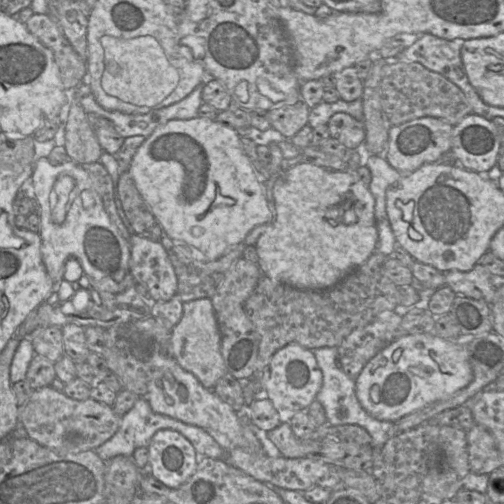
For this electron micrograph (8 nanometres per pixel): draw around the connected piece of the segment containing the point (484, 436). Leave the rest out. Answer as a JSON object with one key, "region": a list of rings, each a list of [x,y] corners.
{"region":[[[474,424],[467,430],[470,472],[489,475],[501,467],[501,458],[493,435],[482,425]]]}

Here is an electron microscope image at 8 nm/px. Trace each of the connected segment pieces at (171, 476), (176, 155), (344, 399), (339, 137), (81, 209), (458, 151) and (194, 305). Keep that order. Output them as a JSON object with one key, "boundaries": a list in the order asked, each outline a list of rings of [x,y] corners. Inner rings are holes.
{"boundaries":[[[[160,429],[148,448],[147,471],[169,488],[178,488],[195,472],[200,458],[191,442],[172,429]]],[[[200,116],[169,120],[138,148],[129,173],[163,233],[172,240],[184,241],[199,249],[207,261],[217,260],[230,248],[244,244],[246,236],[255,227],[272,222],[259,178],[243,151],[238,132],[217,120]]],[[[320,347],[312,351],[323,375],[322,387],[315,399],[323,406],[327,423],[332,426],[357,424],[367,430],[375,446],[383,447],[387,440],[395,435],[395,423],[392,421],[378,420],[372,417],[361,406],[355,392],[355,378],[347,376],[339,367],[337,347]]],[[[335,113],[327,123],[330,137],[347,149],[356,149],[365,142],[365,125],[347,113]]],[[[39,157],[34,162],[31,185],[40,217],[41,256],[47,274],[54,282],[61,281],[66,260],[75,258],[90,285],[100,294],[100,307],[108,308],[107,298],[124,292],[135,283],[130,273],[130,244],[109,218],[90,175],[72,160],[56,166],[47,157]],[[64,174],[75,180],[75,187],[69,197],[64,222],[55,224],[51,218],[49,195],[56,180]]],[[[469,114],[453,126],[451,151],[464,169],[488,172],[497,165],[500,146],[495,125],[482,116]]],[[[210,298],[183,303],[182,318],[170,333],[168,354],[184,370],[192,373],[204,388],[213,391],[217,381],[227,372],[227,368],[220,351],[220,333]]]]}

